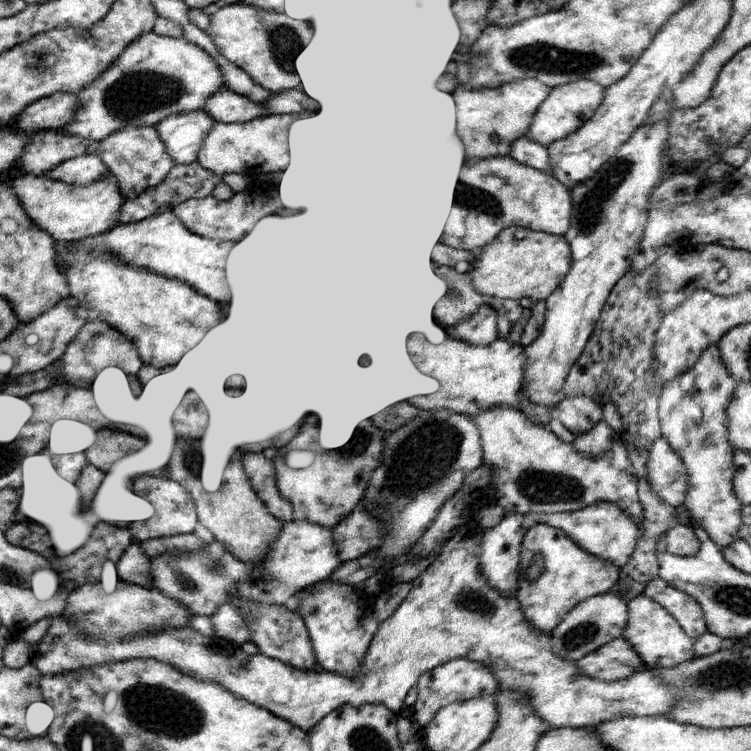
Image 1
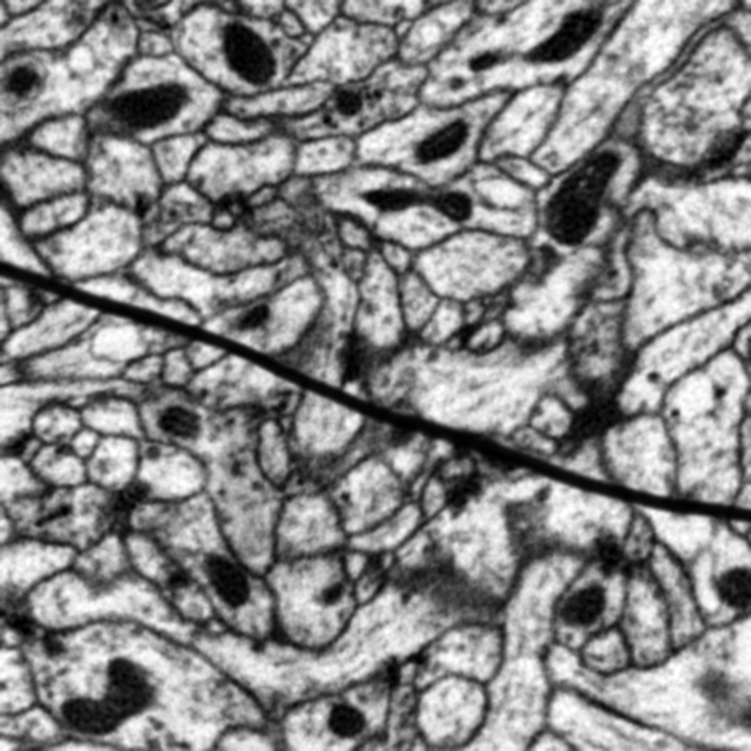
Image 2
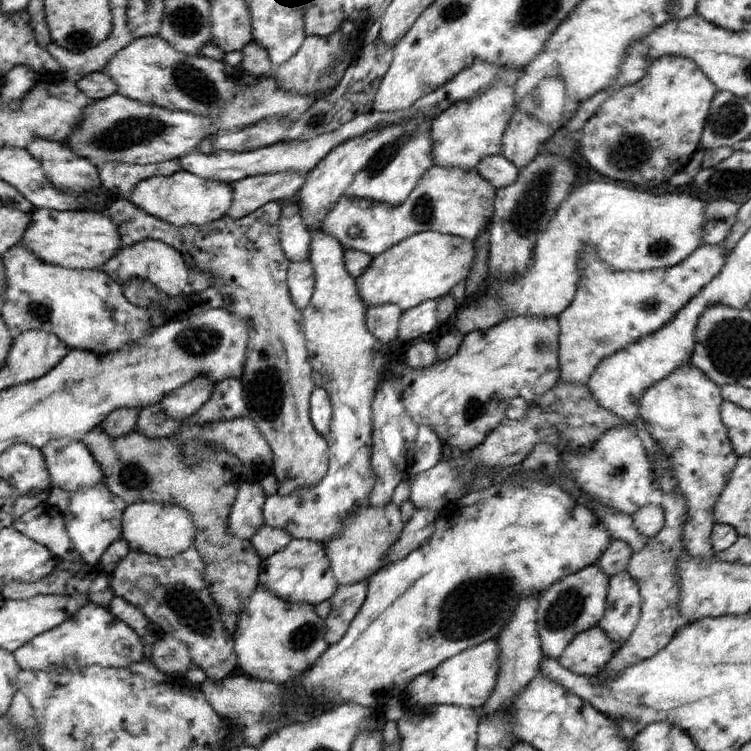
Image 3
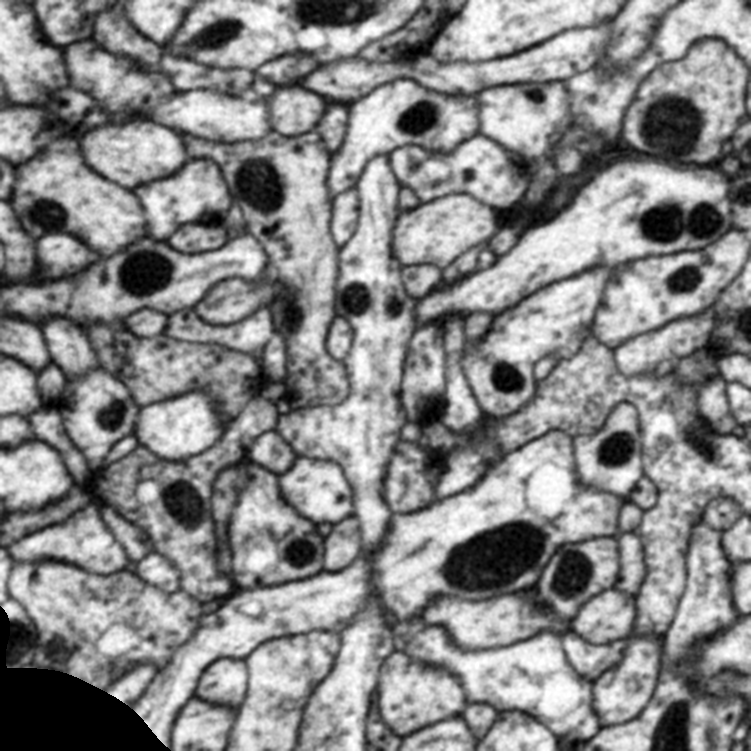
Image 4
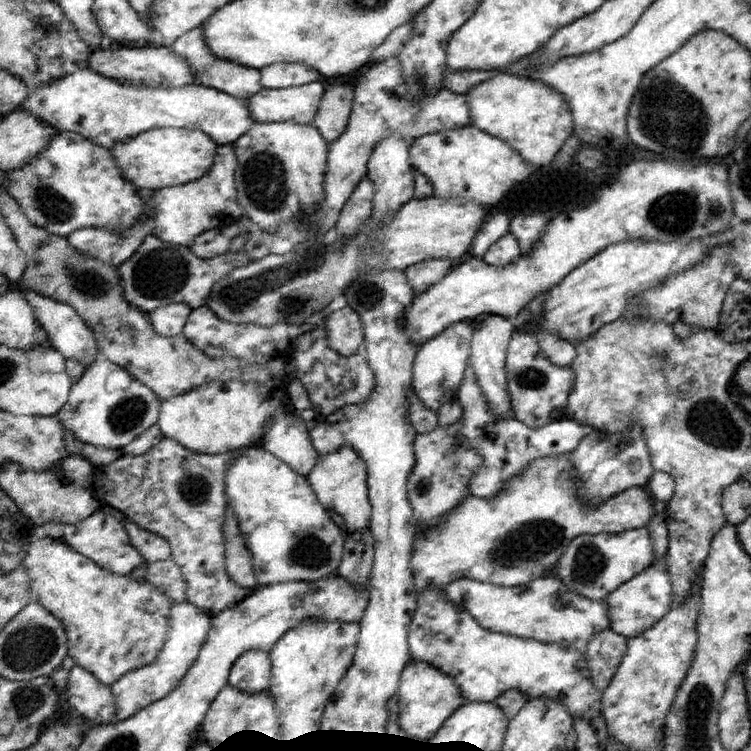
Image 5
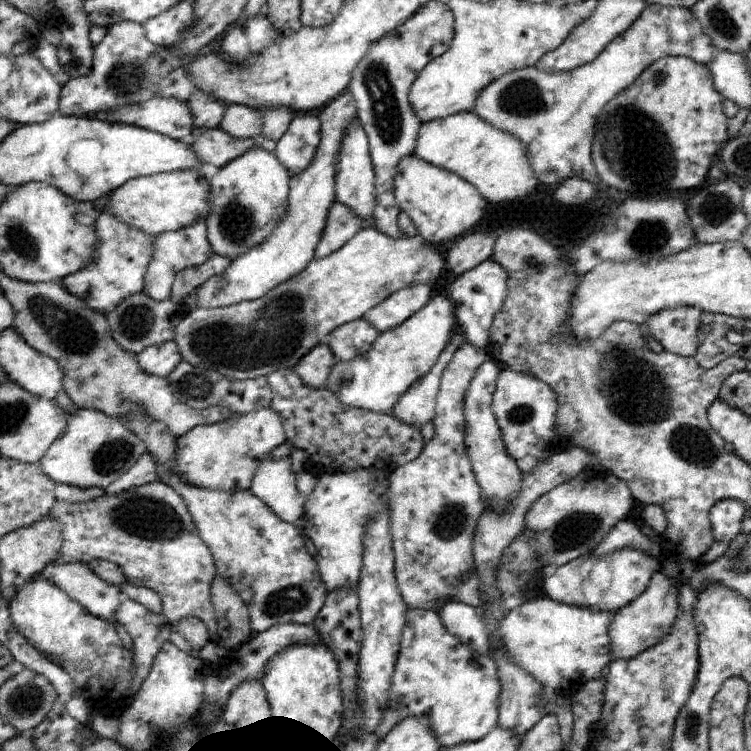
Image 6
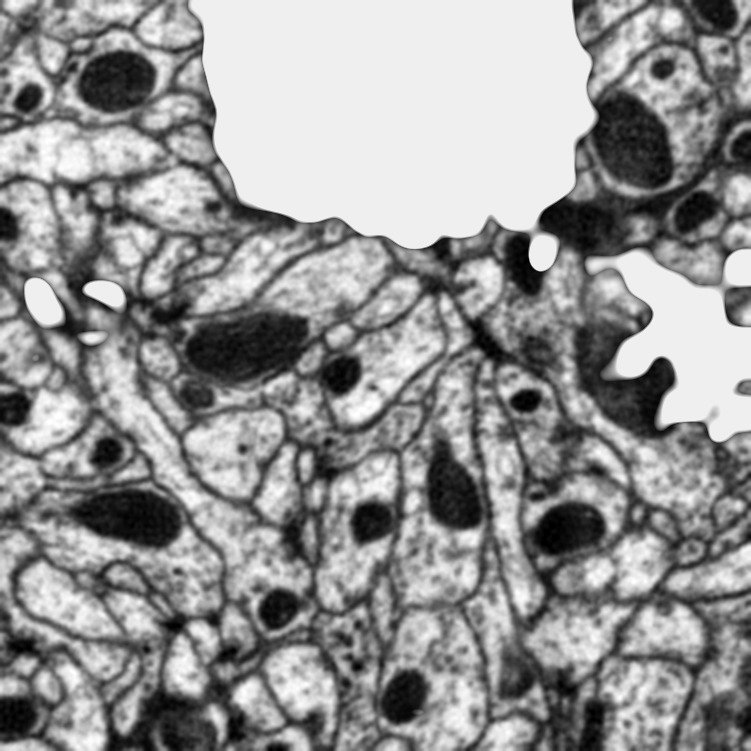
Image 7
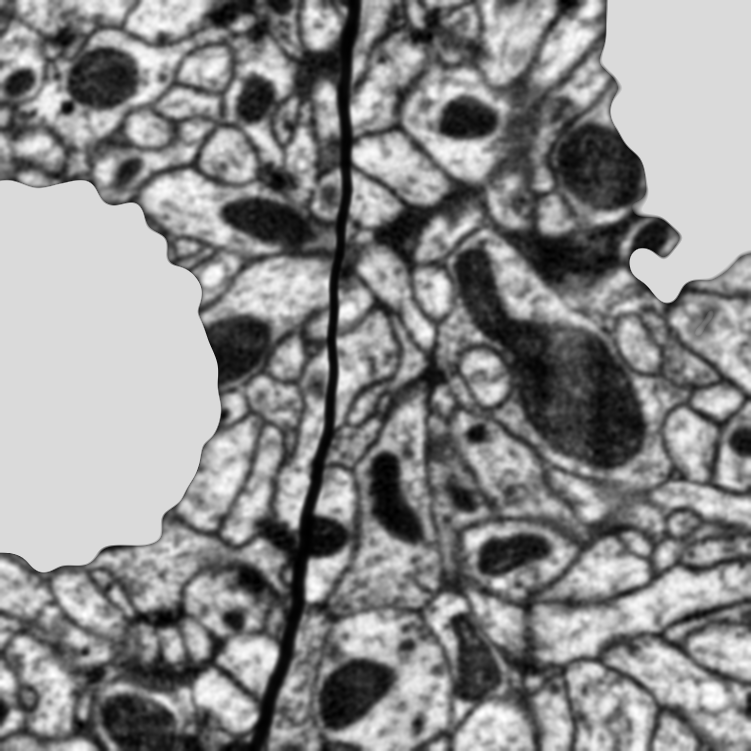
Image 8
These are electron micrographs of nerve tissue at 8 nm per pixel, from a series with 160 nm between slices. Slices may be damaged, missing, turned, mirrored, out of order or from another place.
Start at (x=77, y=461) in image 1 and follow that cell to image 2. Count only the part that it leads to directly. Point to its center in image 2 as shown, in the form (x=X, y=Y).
(x=56, y=424)

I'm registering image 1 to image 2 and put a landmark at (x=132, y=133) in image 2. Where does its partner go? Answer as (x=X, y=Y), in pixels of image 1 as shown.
(x=146, y=111)

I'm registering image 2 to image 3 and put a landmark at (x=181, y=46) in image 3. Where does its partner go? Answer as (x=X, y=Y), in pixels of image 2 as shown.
(x=229, y=5)

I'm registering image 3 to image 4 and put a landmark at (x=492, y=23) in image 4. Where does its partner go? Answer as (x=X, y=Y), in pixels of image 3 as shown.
(x=415, y=62)

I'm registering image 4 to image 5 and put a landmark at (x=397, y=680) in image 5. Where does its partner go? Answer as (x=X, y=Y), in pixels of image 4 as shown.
(x=373, y=685)

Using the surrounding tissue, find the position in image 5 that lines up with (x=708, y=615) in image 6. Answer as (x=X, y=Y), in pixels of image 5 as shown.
(x=715, y=590)

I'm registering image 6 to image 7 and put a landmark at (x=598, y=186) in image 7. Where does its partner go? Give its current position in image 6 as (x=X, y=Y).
(x=600, y=193)

